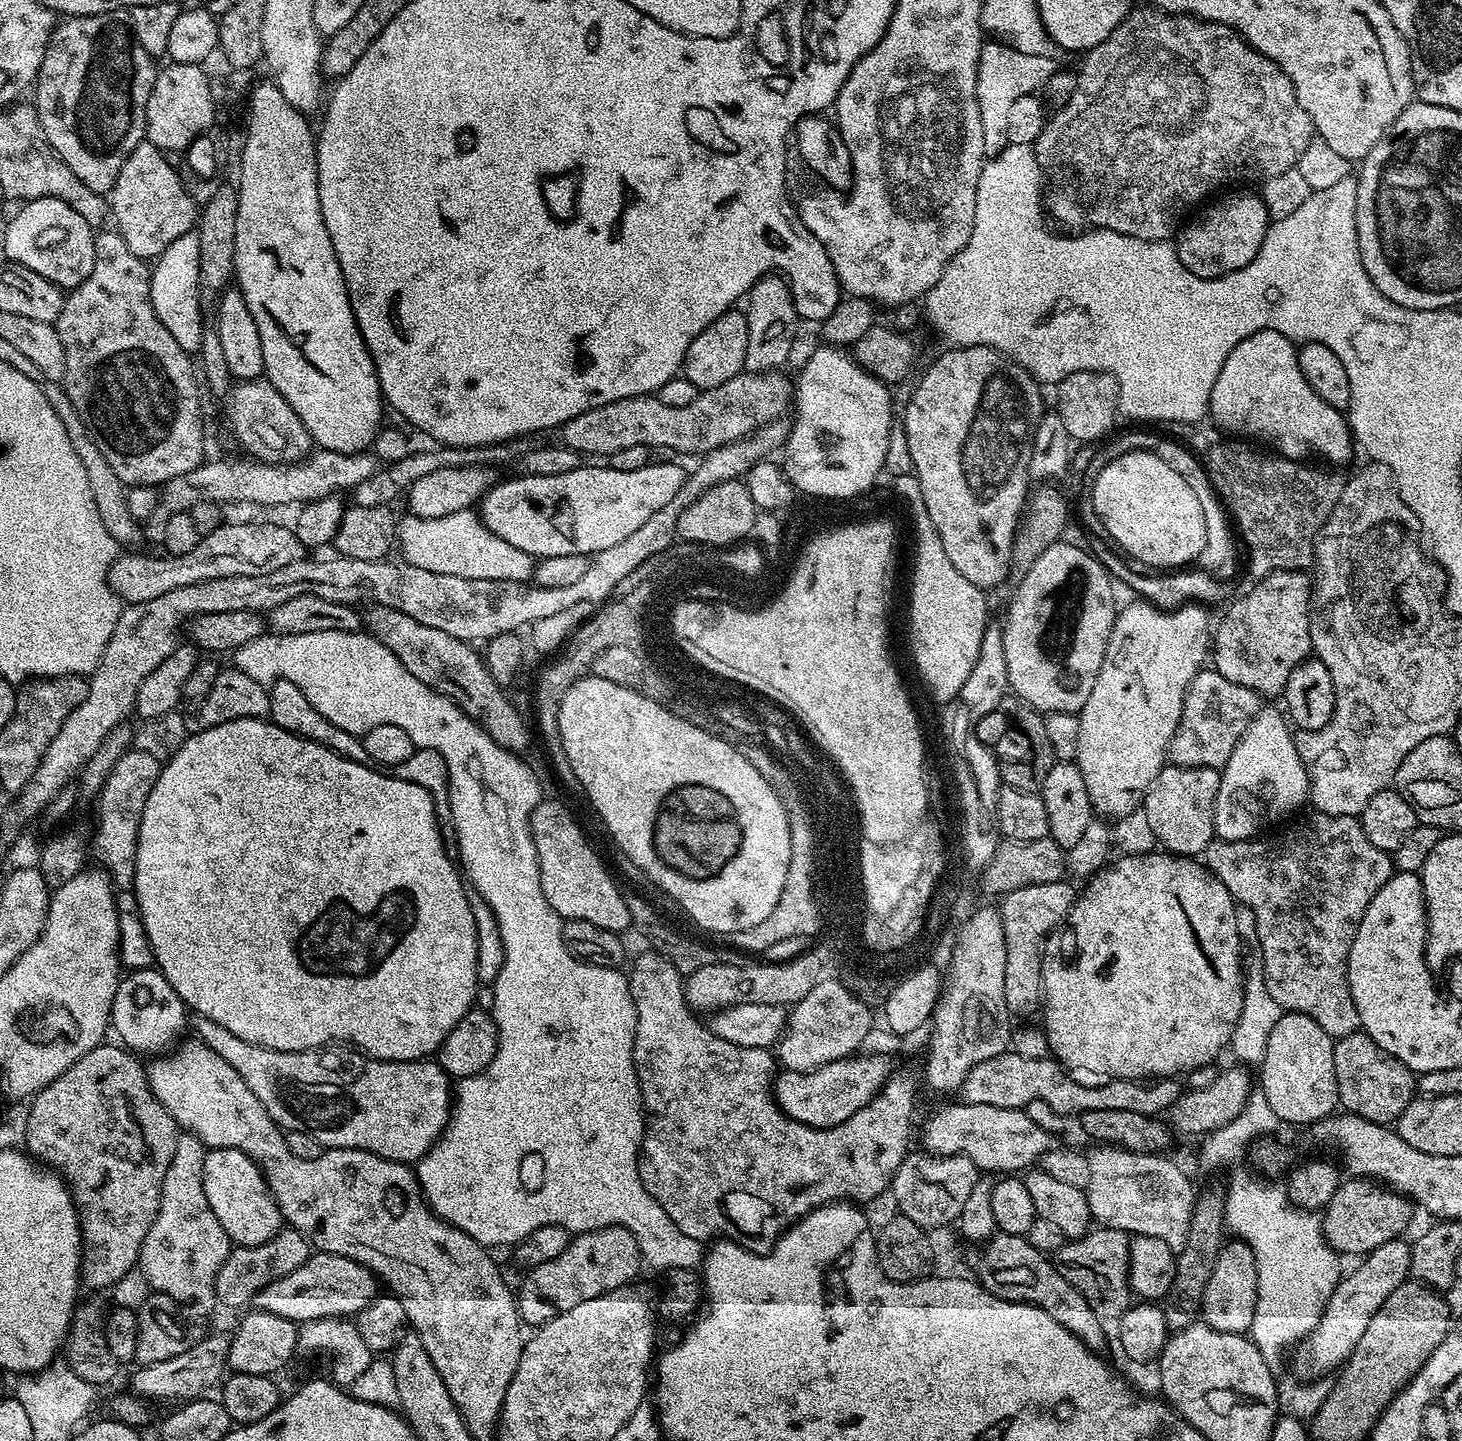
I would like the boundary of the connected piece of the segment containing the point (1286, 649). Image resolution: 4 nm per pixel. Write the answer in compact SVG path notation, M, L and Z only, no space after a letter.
M1303 571L1271 572L1269 576L1256 582L1241 600L1236 600L1229 606L1220 625L1217 628L1215 625L1214 628L1214 668L1222 674L1222 678L1230 678L1230 682L1238 682L1238 686L1246 686L1262 698L1279 697L1283 693L1290 678L1290 670L1309 659L1313 651L1308 613L1314 588L1309 577L1307 580L1304 576L1307 575Z

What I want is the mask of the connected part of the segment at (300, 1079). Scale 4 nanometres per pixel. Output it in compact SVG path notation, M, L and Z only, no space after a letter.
M193 1015L190 1024L196 1027L195 1035L198 1039L210 1046L210 1050L214 1050L218 1058L223 1058L238 1073L238 1078L250 1086L254 1098L262 1102L270 1118L281 1129L314 1134L314 1138L318 1138L325 1149L366 1150L387 1160L412 1166L434 1147L444 1127L452 1119L454 1084L435 1059L375 1060L373 1056L348 1046L321 1046L283 1052L246 1042L246 1038L230 1034L230 1030L218 1026L218 1022L205 1016Z

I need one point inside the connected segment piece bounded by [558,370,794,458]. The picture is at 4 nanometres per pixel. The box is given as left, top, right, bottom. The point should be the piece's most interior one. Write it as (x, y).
(721, 415)

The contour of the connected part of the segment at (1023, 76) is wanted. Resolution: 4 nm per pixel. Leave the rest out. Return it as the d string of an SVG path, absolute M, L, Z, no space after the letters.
M985 42L980 45L978 58L978 78L976 79L976 97L978 110L982 118L982 142L985 157L997 156L1008 147L1008 112L1018 98L1039 93L1040 87L1056 72L1056 60L1051 56L1022 54L1003 42Z

